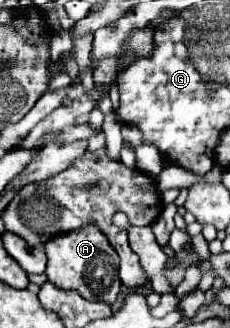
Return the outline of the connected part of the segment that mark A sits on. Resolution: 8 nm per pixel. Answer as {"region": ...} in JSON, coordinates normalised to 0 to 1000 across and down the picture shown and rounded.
{"region":[[[387,680],[352,698],[309,698],[239,716],[196,741],[196,771],[213,784],[196,832],[230,869],[257,869],[257,881],[326,881],[387,918],[465,918],[483,930],[517,912],[517,777],[500,771],[465,723],[430,710],[422,686]]]}

